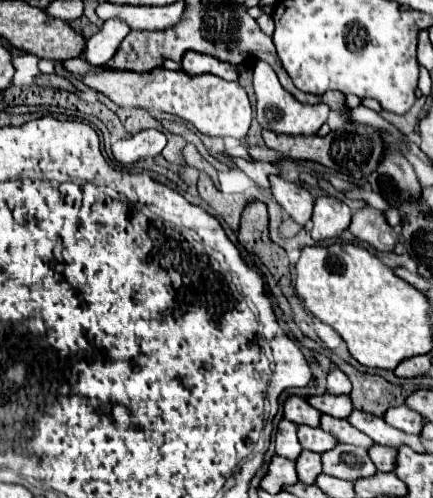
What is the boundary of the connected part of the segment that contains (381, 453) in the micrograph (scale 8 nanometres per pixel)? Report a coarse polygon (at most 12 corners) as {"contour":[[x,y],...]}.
{"contour":[[370,447],[370,459],[378,471],[394,471],[396,449]]}

